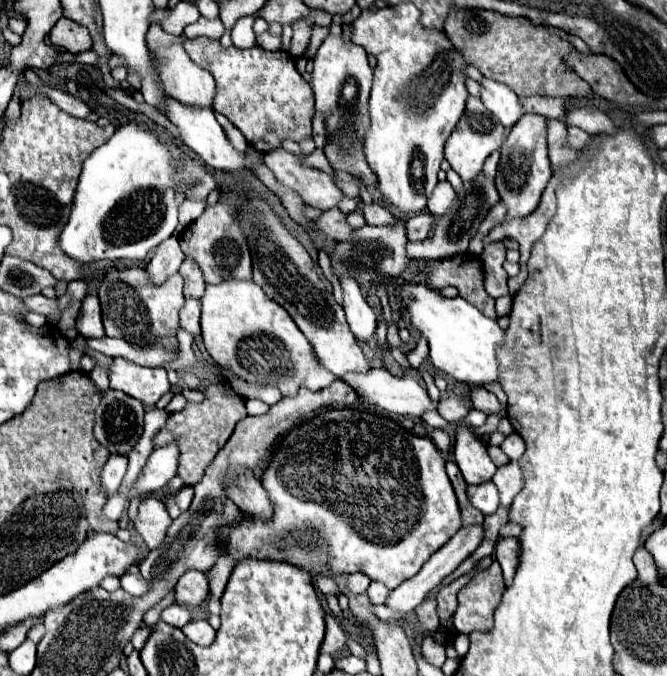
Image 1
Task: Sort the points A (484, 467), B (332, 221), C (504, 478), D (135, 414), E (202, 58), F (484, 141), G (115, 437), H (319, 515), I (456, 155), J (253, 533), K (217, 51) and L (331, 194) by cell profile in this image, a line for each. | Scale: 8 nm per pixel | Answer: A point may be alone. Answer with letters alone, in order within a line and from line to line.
A
B
C
D G
E K
F I
H J
L

